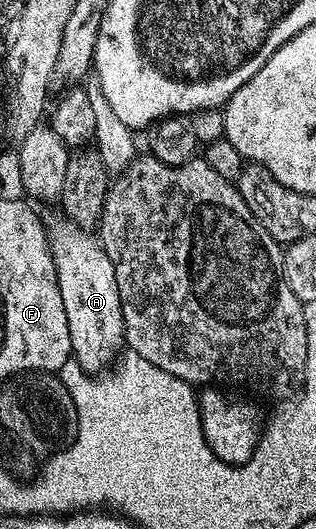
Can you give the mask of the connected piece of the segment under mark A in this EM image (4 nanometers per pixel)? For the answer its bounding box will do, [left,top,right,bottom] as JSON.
[43,210,126,374]

